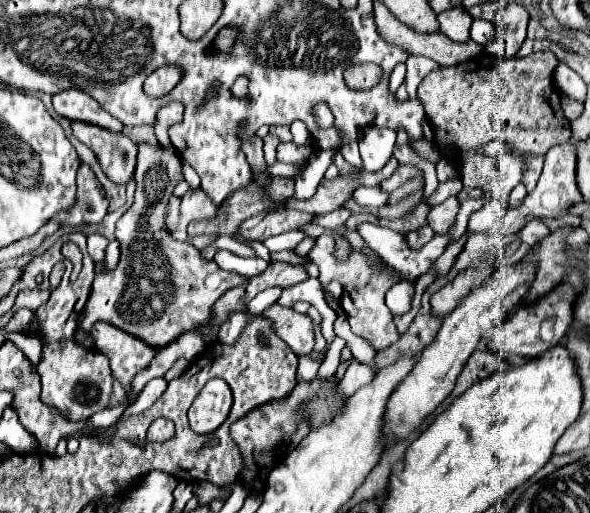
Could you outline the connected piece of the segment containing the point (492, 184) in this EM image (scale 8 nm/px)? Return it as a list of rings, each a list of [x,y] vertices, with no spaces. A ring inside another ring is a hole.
[[[536,52],[526,58],[510,58],[510,60],[498,60],[494,56],[480,54],[474,58],[474,62],[456,64],[450,68],[440,68],[430,72],[418,86],[418,100],[424,106],[424,112],[428,120],[434,126],[436,138],[434,142],[440,148],[454,148],[456,162],[460,164],[460,178],[466,188],[480,188],[490,198],[506,204],[510,190],[520,184],[522,180],[522,154],[546,154],[552,146],[564,144],[570,140],[570,122],[564,118],[560,108],[560,94],[554,86],[554,80],[550,74],[554,74],[558,66],[558,60],[552,52]],[[492,140],[504,140],[508,142],[516,154],[498,156],[498,158],[486,158],[480,152],[476,152],[478,146],[484,146]]]

